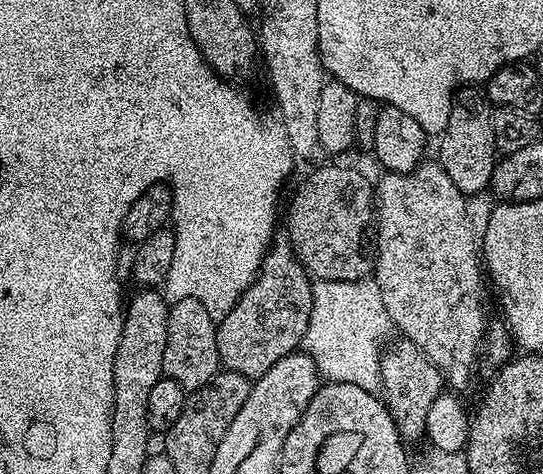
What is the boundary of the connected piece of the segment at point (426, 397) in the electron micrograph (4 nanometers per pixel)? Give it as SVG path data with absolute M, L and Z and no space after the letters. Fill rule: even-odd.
M398 338L391 348L389 345L382 353L380 392L392 414L398 433L407 441L418 440L426 436L426 419L436 398L443 395L444 381L438 367L412 341Z

